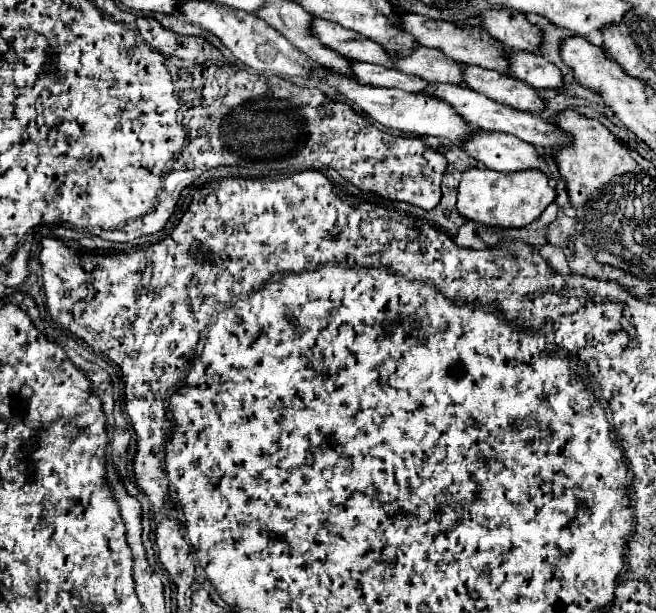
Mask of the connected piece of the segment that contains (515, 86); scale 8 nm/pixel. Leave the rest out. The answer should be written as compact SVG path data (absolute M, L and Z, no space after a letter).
M459 64L459 66L463 68L463 82L471 90L485 94L487 98L501 102L505 106L515 106L517 110L539 112L543 108L541 96L525 82L519 82L509 74L499 74L495 70L473 64Z

